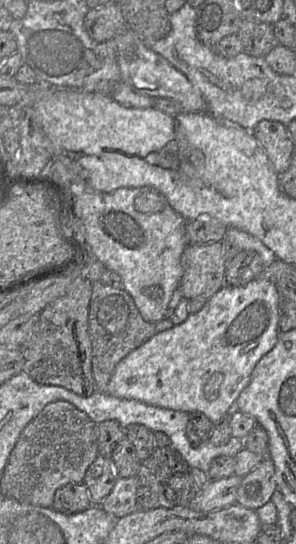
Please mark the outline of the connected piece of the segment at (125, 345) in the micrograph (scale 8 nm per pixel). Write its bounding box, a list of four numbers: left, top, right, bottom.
[88,280,155,392]

